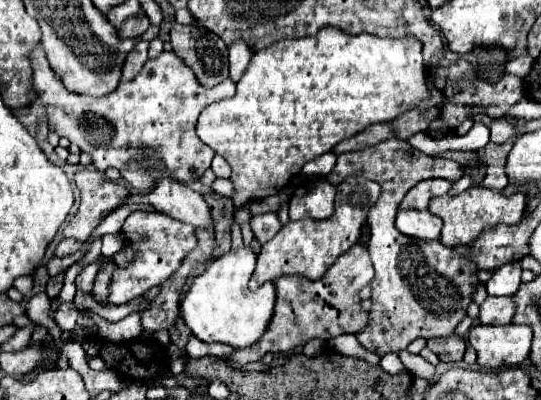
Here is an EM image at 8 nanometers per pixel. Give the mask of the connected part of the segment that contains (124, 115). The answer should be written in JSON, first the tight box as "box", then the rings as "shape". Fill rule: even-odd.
{"box":[29,43,235,187],"shape":[[[41,43],[33,45],[29,59],[33,69],[33,89],[45,107],[49,131],[79,145],[83,153],[91,155],[95,169],[105,171],[107,167],[115,167],[131,187],[151,187],[147,173],[139,169],[139,161],[135,161],[135,153],[131,153],[131,145],[155,145],[163,157],[163,165],[167,165],[167,169],[171,169],[171,173],[175,173],[183,183],[197,181],[205,169],[211,167],[215,151],[199,141],[195,135],[195,123],[209,101],[235,95],[235,81],[225,79],[223,83],[205,89],[177,53],[163,51],[159,57],[149,59],[133,81],[121,83],[111,97],[91,101],[91,97],[79,97],[63,87],[51,71]]]}

